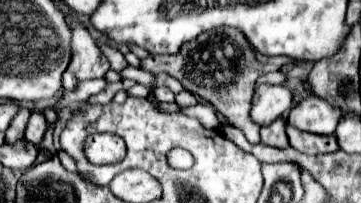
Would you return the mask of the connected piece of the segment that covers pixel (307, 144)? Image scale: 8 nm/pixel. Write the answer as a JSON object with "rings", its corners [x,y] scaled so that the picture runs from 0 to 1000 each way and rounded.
{"rings":[[[792,611],[792,660],[803,690],[803,719],[842,749],[842,759],[909,759],[936,739],[931,670],[886,670],[886,660],[853,660],[831,650],[825,631]]]}

